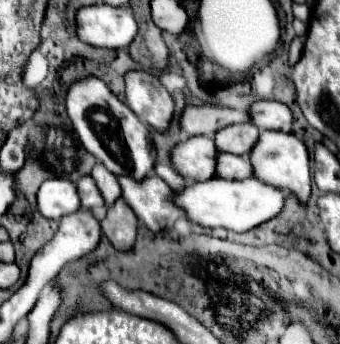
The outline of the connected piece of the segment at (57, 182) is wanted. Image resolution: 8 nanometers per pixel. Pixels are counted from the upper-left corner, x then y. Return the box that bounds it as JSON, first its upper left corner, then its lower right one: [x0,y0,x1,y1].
[37,179,81,219]

